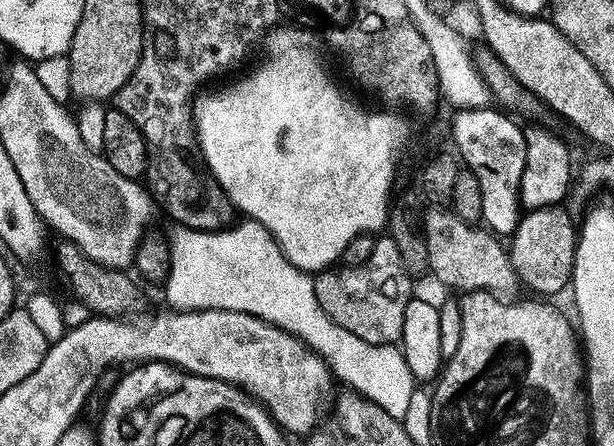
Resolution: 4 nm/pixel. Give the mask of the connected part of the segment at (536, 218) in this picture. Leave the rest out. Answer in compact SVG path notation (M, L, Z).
M548 205L542 209L528 210L518 221L515 231L508 238L509 258L515 267L522 286L534 289L534 294L561 293L570 288L573 280L573 264L577 250L577 234L575 221L561 205Z

